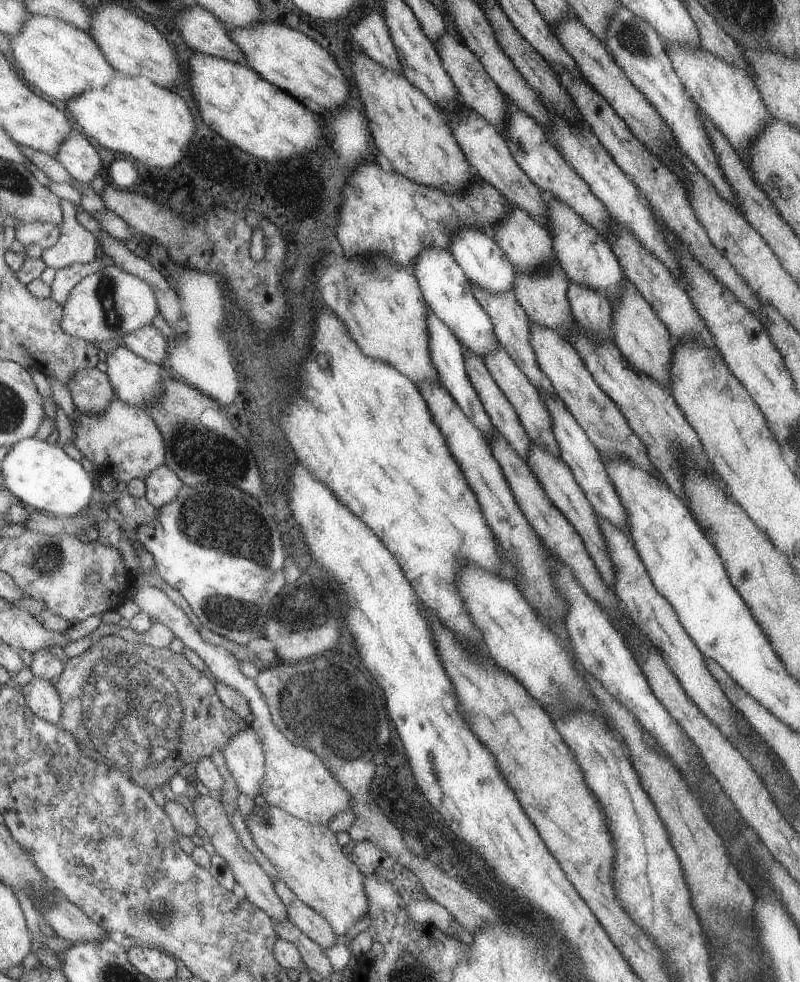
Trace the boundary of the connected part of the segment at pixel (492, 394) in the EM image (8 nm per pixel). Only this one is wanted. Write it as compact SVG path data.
M463 346L462 355L468 379L490 418L494 430L499 431L508 440L516 455L526 462L531 440L518 421L514 408L495 384L480 356Z

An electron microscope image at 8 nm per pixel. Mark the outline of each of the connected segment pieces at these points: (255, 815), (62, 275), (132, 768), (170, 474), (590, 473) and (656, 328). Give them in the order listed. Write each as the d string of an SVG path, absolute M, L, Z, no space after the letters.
M253 805L244 820L246 829L257 850L269 860L277 871L277 878L283 881L293 894L323 918L328 920L336 935L344 934L345 931L365 916L367 897L364 893L362 874L342 851L333 833L327 825L318 825L305 822L287 814L284 810L271 805Z
M91 259L86 263L73 263L57 269L50 286L50 297L58 304L62 305L67 298L71 288L87 275L99 270L102 263L99 259Z
M115 635L99 638L85 651L68 659L54 687L61 701L58 727L70 732L87 756L93 752L95 744L95 760L119 769L129 780L149 792L155 786L162 786L183 765L189 765L192 779L187 780L185 796L191 802L199 795L193 788L197 761L208 757L212 750L222 750L232 734L249 727L243 718L219 700L213 685L182 653L172 653L168 647L153 648L126 642Z
M165 463L156 466L144 476L143 482L145 483L143 497L155 508L168 503L182 485L179 477Z
M543 391L539 392L539 394L551 419L552 433L558 444L558 456L570 468L575 482L583 490L585 498L587 498L589 504L594 508L595 514L599 518L605 517L608 521L611 521L615 526L627 533L628 524L623 507L612 487L611 481L608 479L600 454L596 451L593 444L591 444L583 429L575 422L575 419L566 409L562 400L554 399L551 395Z
M625 277L622 278L622 289L618 294L618 299L610 307L612 308L610 328L616 347L628 363L656 380L668 392L666 386L669 380L668 360L672 353L673 342L666 326L657 318L649 304L644 301L637 287Z

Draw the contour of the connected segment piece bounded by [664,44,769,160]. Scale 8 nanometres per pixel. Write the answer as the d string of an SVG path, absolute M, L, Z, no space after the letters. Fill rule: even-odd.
M670 44L664 49L672 62L674 73L695 101L703 118L708 118L715 124L715 128L725 136L725 140L743 160L743 148L751 144L751 136L755 136L755 132L759 132L759 128L763 128L769 118L750 76L739 65L729 64L700 45L686 47L682 44Z

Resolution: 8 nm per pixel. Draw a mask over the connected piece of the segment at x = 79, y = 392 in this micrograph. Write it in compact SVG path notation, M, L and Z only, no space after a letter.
M97 367L77 369L66 382L76 410L88 415L100 413L114 398L106 373Z

